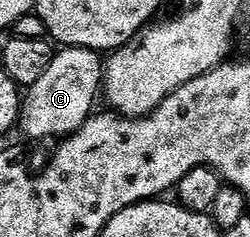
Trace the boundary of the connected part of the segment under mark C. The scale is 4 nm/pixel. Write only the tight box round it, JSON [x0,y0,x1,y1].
[20,46,104,140]

